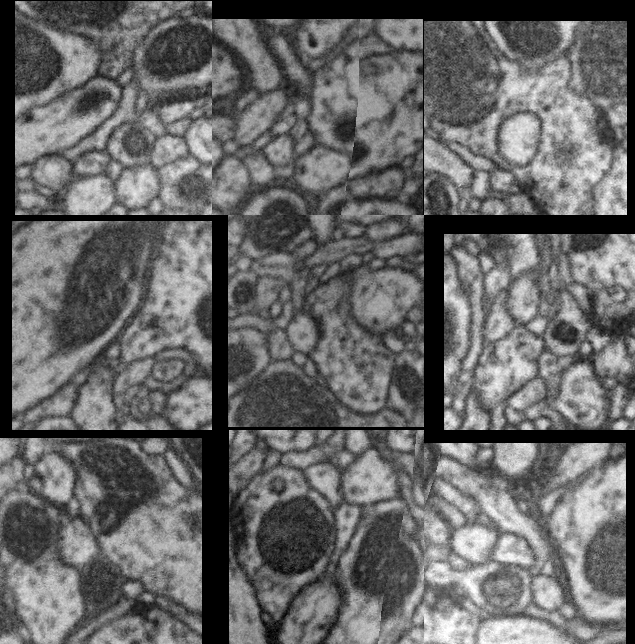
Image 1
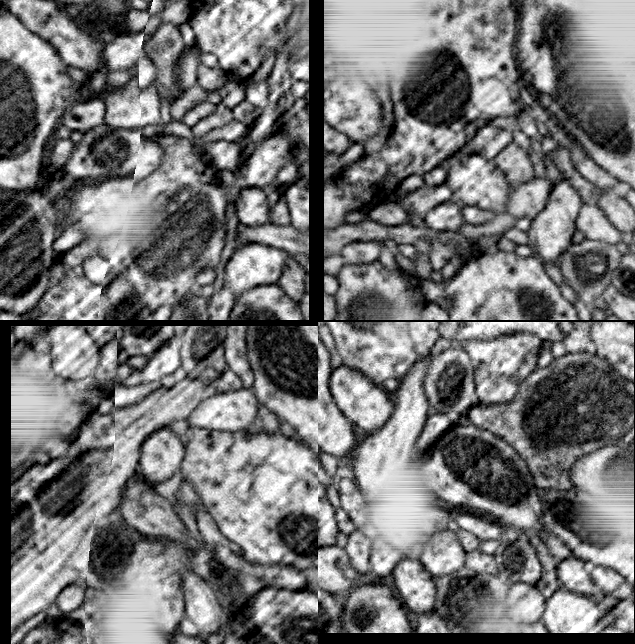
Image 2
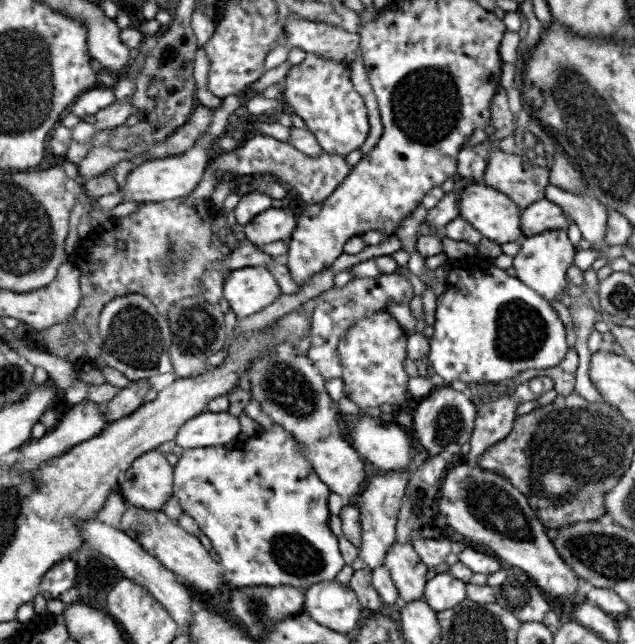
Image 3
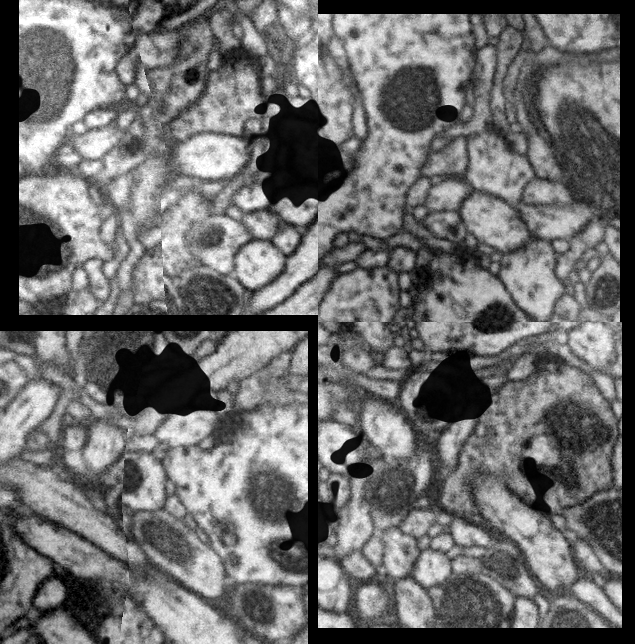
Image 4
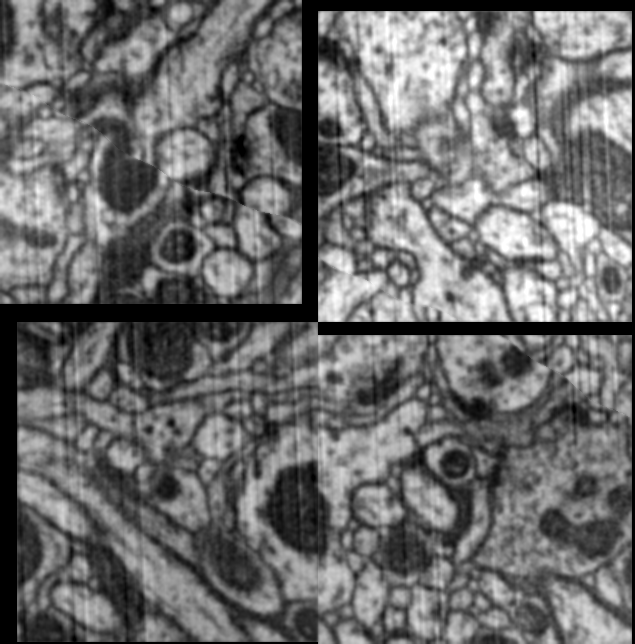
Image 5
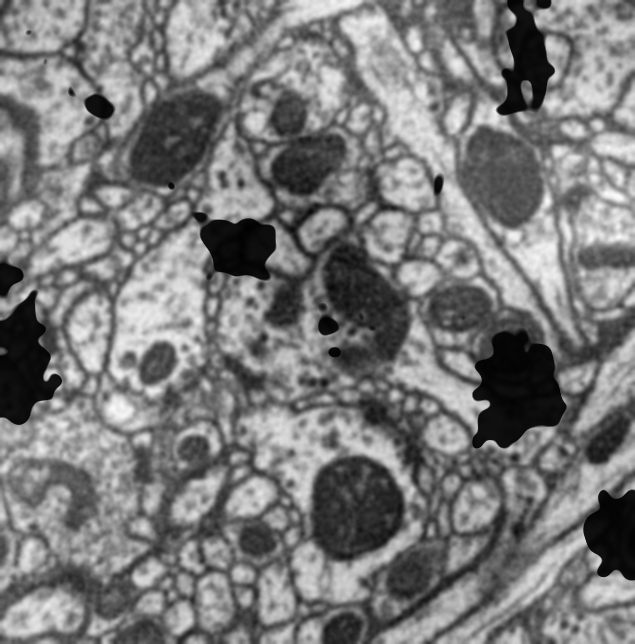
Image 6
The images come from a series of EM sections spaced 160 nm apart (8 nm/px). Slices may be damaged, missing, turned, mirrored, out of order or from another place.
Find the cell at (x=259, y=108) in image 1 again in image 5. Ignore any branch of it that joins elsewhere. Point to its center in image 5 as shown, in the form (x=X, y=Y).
(x=429, y=609)

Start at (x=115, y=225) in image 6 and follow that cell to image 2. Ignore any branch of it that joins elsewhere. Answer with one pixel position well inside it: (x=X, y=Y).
(x=475, y=181)

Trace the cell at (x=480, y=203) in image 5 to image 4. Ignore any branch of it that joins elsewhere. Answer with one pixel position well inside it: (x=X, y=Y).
(x=445, y=195)

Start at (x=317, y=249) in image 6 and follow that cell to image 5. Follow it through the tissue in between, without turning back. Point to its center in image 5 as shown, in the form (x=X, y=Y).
(x=267, y=202)

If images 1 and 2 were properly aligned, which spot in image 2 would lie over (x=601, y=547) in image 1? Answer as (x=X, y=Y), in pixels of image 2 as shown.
(x=11, y=109)

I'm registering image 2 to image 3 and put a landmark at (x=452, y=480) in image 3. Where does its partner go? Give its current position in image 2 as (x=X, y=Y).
(x=452, y=449)

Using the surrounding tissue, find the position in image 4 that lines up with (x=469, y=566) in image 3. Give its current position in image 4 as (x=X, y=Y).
(x=455, y=535)

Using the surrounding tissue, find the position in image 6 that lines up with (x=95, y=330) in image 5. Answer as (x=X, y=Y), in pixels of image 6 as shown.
(x=569, y=326)

